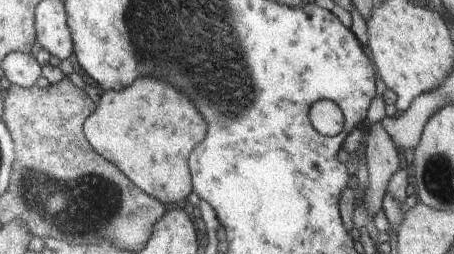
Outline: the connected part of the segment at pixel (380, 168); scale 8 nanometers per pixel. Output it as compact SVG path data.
M379 122L367 125L365 147L369 185L362 205L370 212L376 212L381 208L381 195L387 182L399 167L400 154Z

